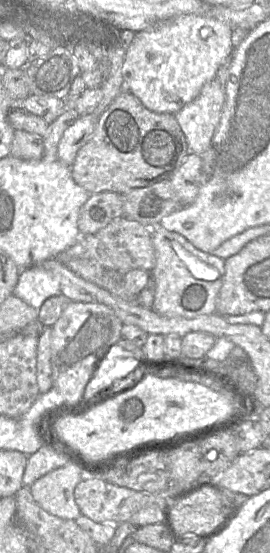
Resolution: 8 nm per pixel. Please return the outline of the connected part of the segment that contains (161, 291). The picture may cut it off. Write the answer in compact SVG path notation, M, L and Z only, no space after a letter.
M159 225L149 229L151 229L156 258L155 267L150 272L156 283L152 309L163 316L179 316L187 319L216 313L217 298L225 275L225 260L200 251L182 235L168 231Z

